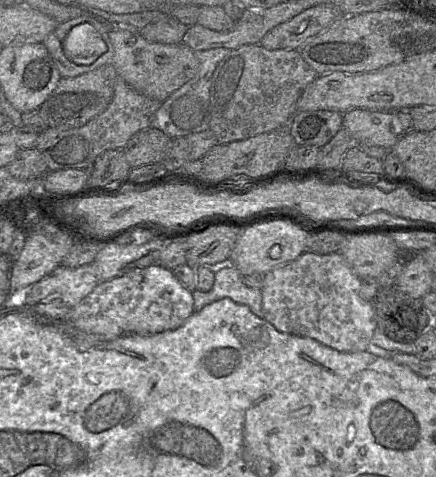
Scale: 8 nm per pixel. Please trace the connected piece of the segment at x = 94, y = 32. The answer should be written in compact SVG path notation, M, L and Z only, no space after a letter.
M84 22L75 25L66 34L63 51L76 64L91 64L106 51L106 43L98 29Z

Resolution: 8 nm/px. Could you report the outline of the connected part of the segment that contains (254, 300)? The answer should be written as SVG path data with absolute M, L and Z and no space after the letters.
M230 263L215 268L215 281L210 291L194 290L192 296L194 312L214 301L230 298L238 304L248 306L255 315L264 318L261 290L245 285L241 273Z

